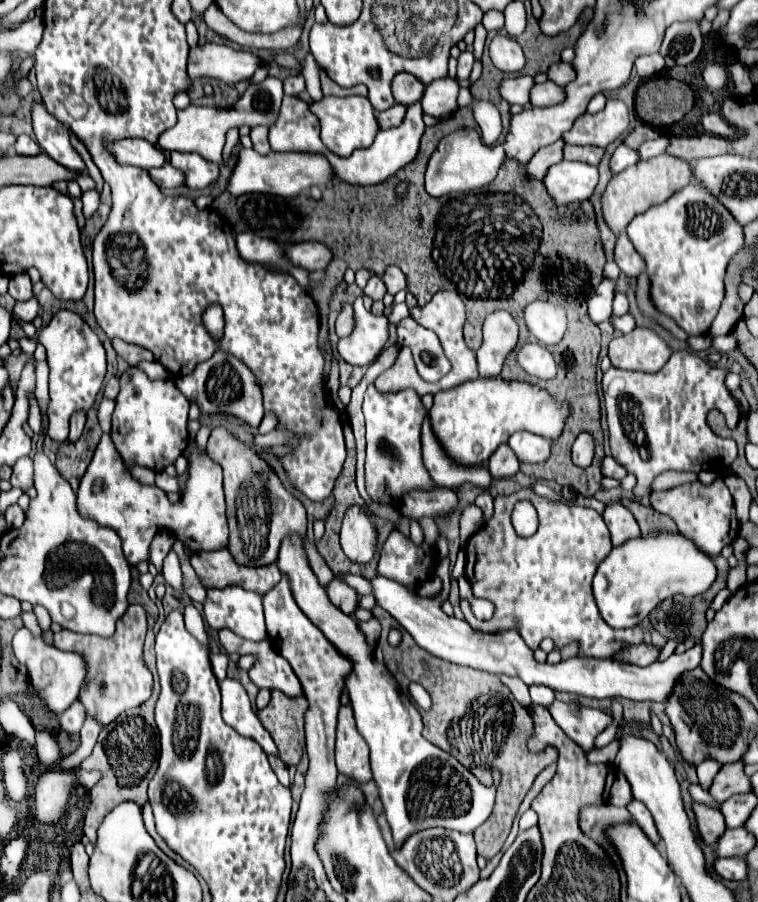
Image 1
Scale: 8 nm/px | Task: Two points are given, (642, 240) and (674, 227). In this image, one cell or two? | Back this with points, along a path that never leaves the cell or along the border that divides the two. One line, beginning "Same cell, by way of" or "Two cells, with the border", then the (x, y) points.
Same cell, by way of (659, 229)

